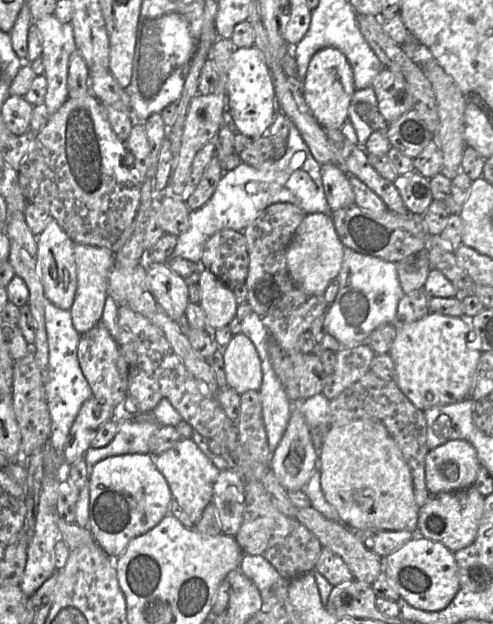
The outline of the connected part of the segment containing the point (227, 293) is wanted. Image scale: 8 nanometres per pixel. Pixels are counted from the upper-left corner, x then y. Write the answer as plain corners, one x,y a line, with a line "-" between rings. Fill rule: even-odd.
205,268
199,270
199,305
205,313
207,330
228,326
236,316
237,301
233,290

